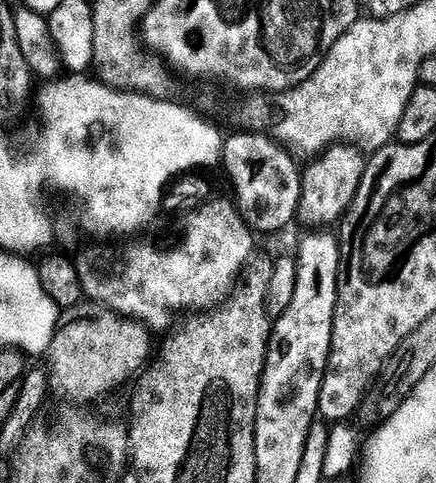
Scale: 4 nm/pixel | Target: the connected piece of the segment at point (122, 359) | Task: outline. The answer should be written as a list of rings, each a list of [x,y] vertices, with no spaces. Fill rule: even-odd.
[[[88,304],[81,306],[73,315],[66,317],[58,325],[56,334],[53,335],[53,343],[49,349],[51,364],[47,366],[49,373],[49,389],[58,399],[70,400],[73,398],[89,398],[95,393],[100,396],[112,395],[116,386],[124,384],[128,378],[136,379],[145,370],[150,361],[149,354],[149,330],[144,321],[134,317],[125,317],[107,305]]]

